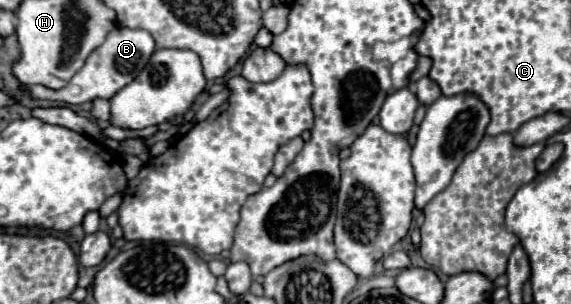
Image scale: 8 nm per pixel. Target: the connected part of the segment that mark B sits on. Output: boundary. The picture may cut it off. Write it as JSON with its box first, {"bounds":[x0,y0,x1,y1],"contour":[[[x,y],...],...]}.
{"bounds":[28,27,156,105],"contour":[[[116,27],[108,33],[106,41],[86,59],[84,67],[70,79],[70,83],[62,89],[48,89],[44,85],[28,85],[32,97],[36,99],[50,99],[50,101],[62,101],[66,105],[80,105],[86,101],[92,101],[96,97],[110,99],[116,91],[120,91],[124,85],[128,85],[136,75],[146,67],[148,59],[156,51],[156,43],[148,31],[142,29],[128,29],[128,27]]]}

